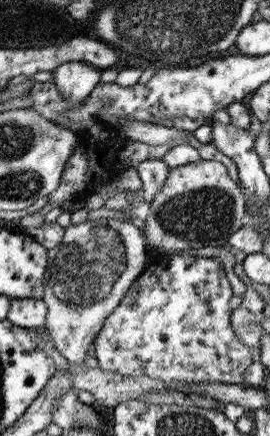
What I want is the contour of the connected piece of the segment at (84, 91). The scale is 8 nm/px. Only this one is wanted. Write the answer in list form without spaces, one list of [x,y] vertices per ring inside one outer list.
[[[67,62],[51,69],[58,95],[69,103],[69,111],[83,105],[93,87],[99,83],[99,69],[84,62]]]

